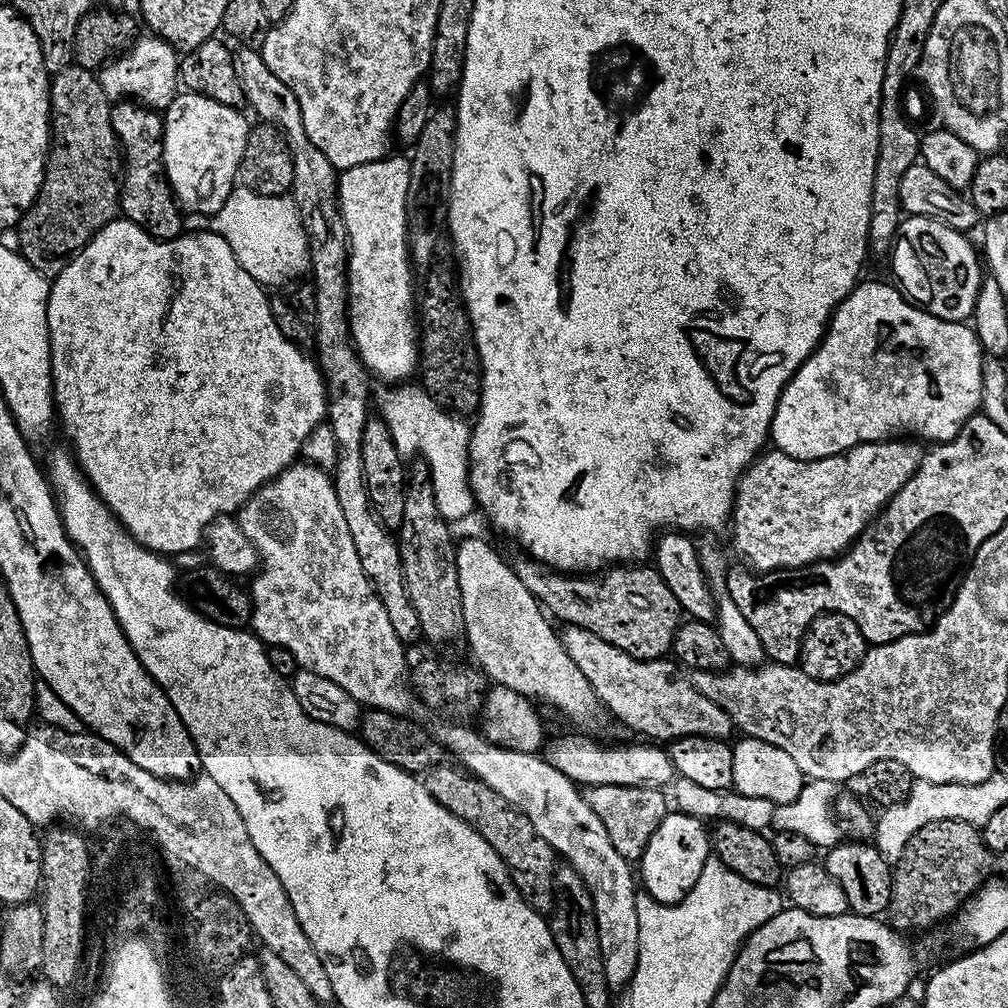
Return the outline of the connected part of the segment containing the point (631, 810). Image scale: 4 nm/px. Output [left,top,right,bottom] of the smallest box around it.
[583,786,670,862]

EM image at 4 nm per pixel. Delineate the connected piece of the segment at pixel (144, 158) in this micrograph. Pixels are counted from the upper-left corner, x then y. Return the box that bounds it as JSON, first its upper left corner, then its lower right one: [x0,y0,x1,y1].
[110,98,185,240]

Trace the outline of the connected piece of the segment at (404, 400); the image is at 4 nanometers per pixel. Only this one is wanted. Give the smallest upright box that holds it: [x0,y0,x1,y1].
[374,382,475,522]

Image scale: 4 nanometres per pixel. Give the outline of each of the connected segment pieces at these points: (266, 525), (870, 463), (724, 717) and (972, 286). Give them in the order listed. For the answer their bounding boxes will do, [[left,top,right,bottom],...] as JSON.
[[240,462,418,716],[730,438,922,574],[562,626,734,742],[890,215,982,321]]

